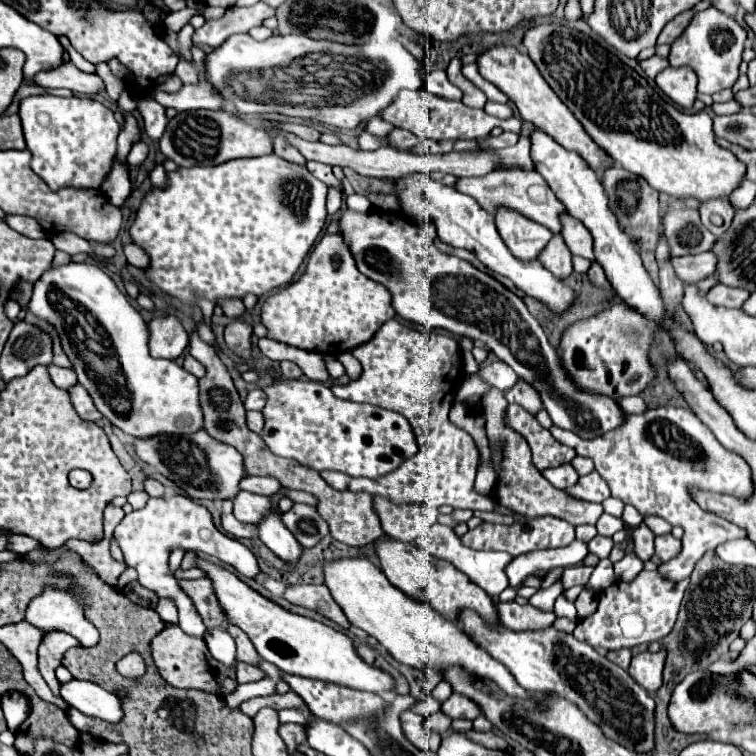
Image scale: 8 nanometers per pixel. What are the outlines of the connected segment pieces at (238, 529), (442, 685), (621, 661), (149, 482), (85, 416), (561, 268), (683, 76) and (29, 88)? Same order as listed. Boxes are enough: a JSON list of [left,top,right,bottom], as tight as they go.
[[222,514,256,538],[430,680,453,702],[606,648,632,668],[144,476,166,496],[70,384,102,422],[538,234,572,278],[656,68,696,108],[14,84,46,102]]

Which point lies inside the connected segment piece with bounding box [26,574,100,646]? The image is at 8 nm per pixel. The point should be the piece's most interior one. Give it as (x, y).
(56, 608)

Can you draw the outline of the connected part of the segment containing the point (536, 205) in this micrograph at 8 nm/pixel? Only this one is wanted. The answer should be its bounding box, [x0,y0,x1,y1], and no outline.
[454,166,566,232]

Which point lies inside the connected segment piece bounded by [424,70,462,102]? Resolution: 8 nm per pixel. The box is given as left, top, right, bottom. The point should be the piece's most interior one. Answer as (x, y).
(436, 82)

